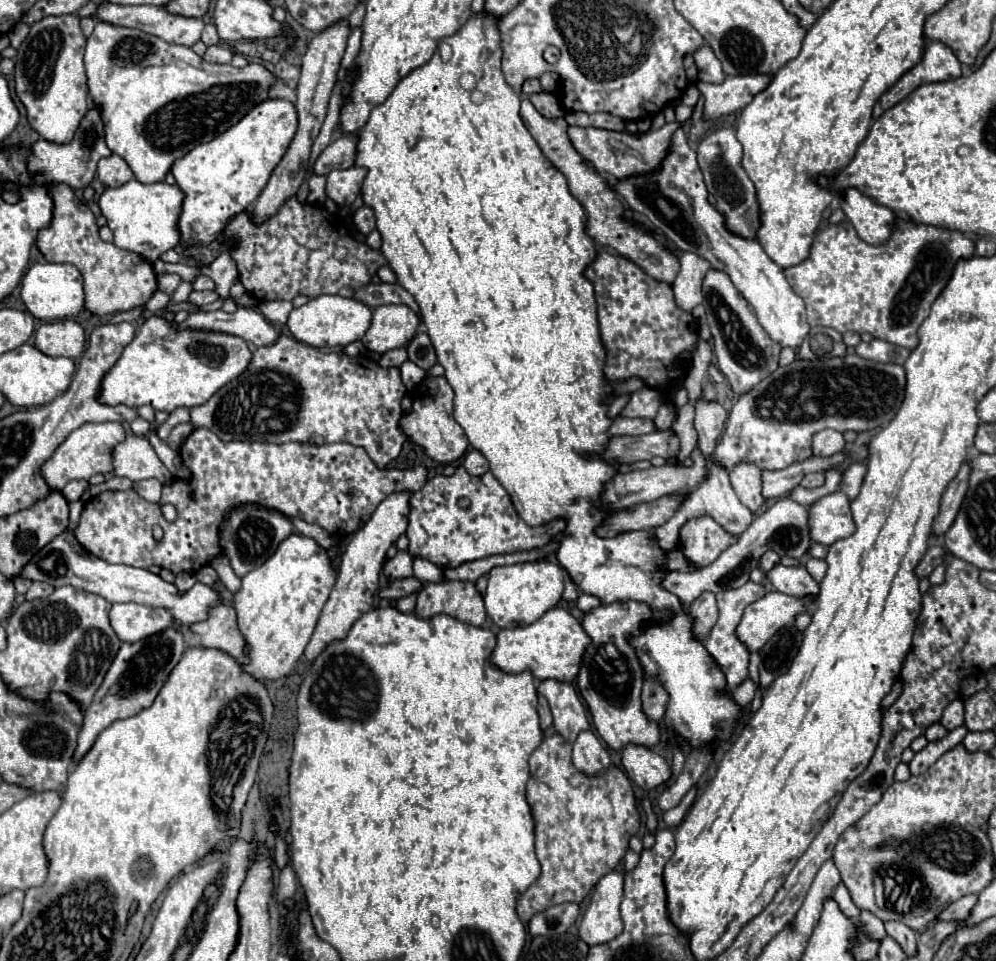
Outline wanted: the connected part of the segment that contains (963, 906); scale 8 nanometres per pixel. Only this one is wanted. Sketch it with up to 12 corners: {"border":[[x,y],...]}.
{"border":[[977,895],[951,903],[937,919],[965,919]]}

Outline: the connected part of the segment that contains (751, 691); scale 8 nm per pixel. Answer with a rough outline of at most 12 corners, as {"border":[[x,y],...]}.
{"border":[[751,679],[745,681],[731,693],[739,707],[751,703],[755,685]]}

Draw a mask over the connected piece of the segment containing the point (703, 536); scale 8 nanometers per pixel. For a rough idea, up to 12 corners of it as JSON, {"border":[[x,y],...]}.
{"border":[[709,515],[689,519],[679,547],[695,569],[711,565],[737,535]]}

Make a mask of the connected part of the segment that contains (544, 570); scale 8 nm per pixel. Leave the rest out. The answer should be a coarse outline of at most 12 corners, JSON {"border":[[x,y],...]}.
{"border":[[551,561],[493,567],[485,611],[531,625],[563,595]]}

